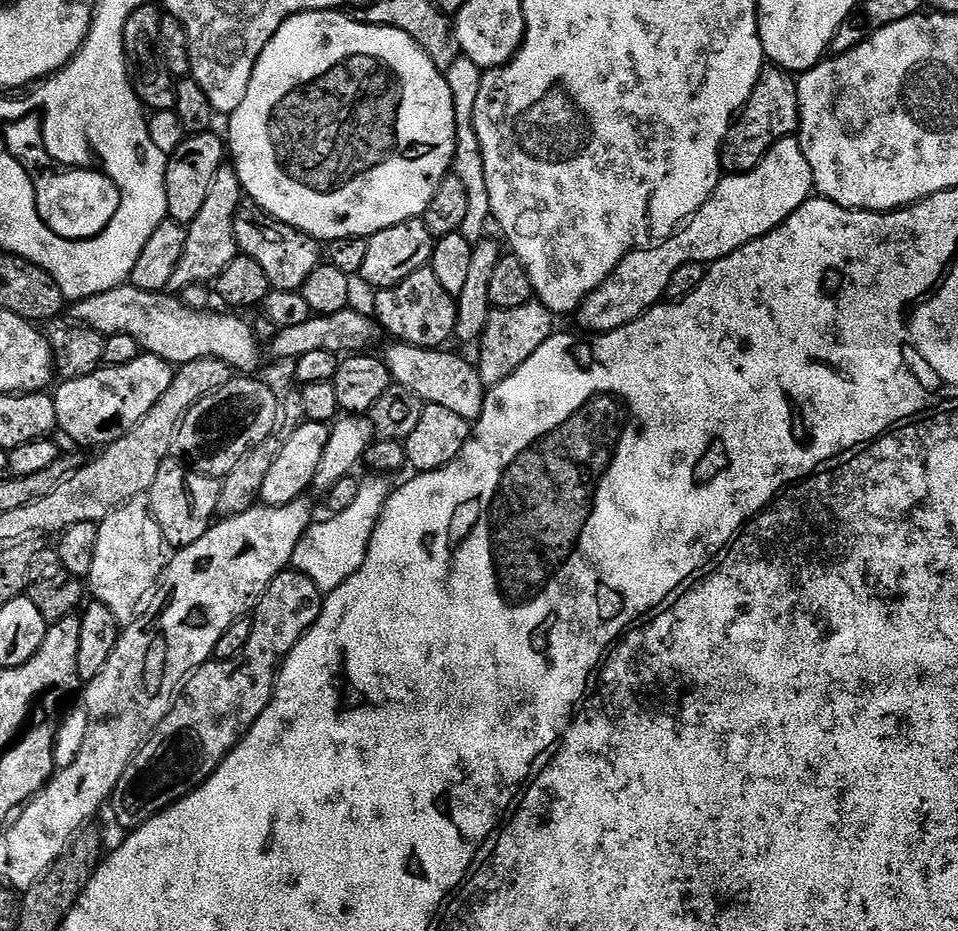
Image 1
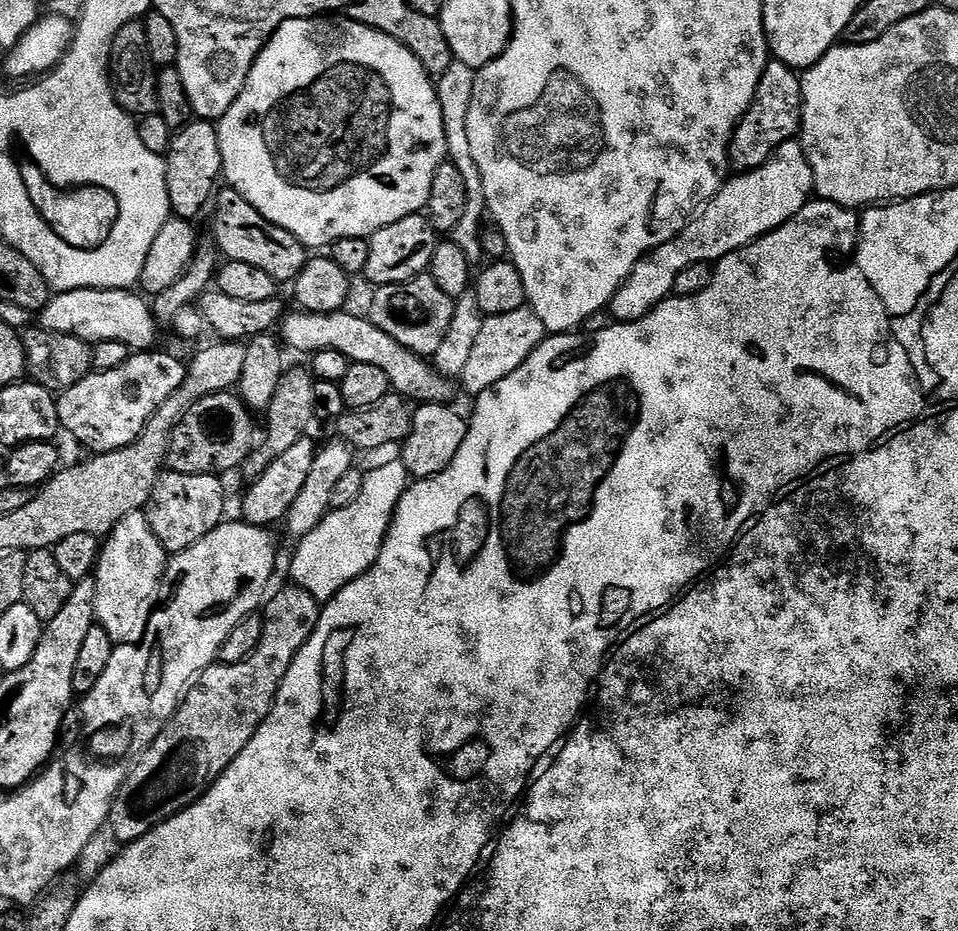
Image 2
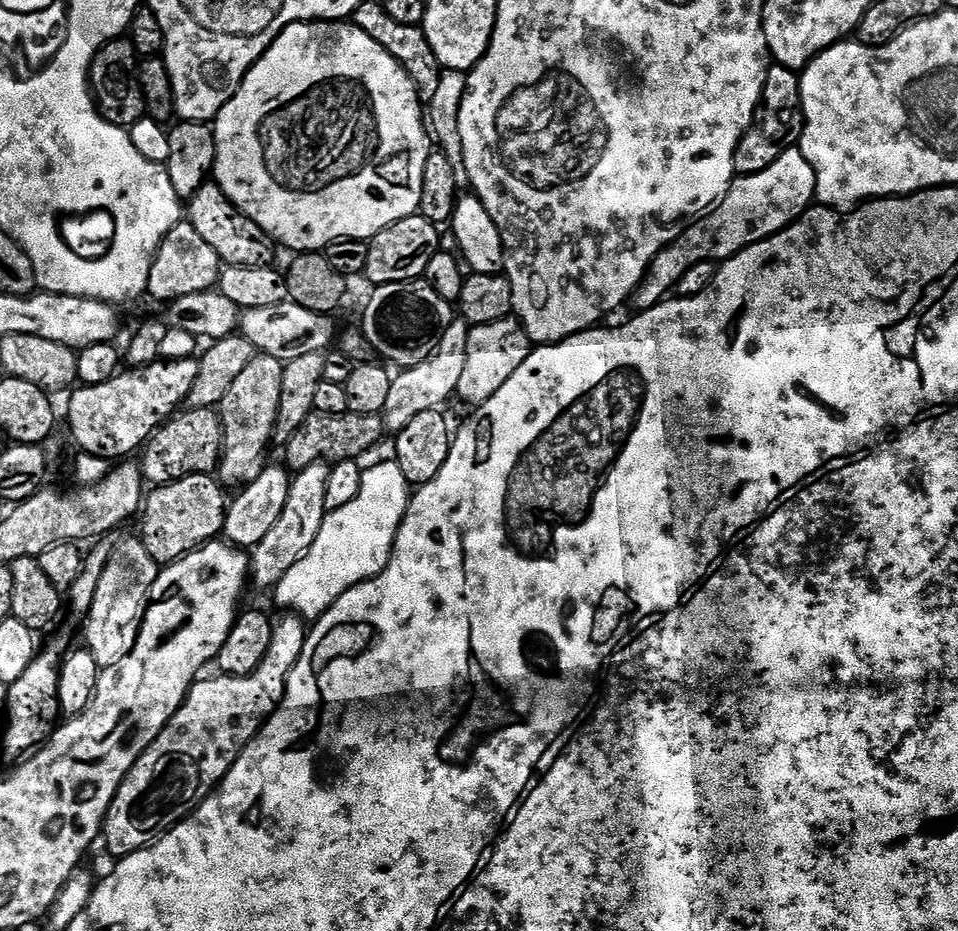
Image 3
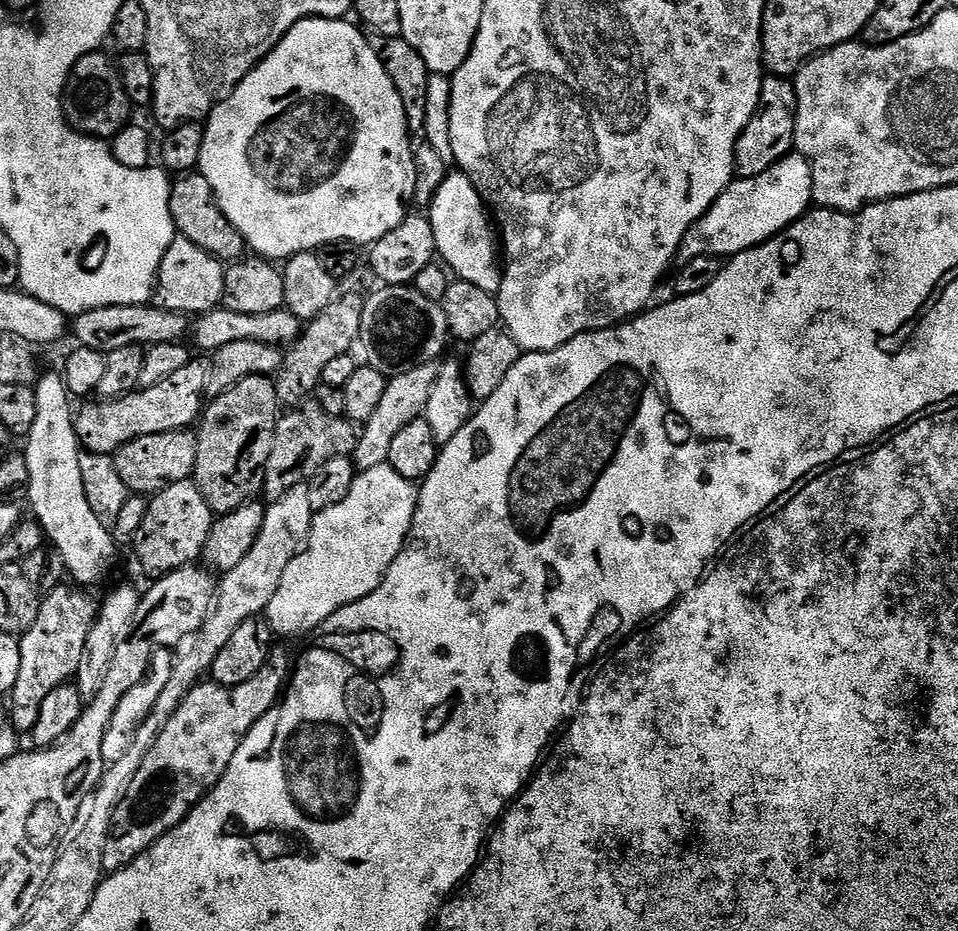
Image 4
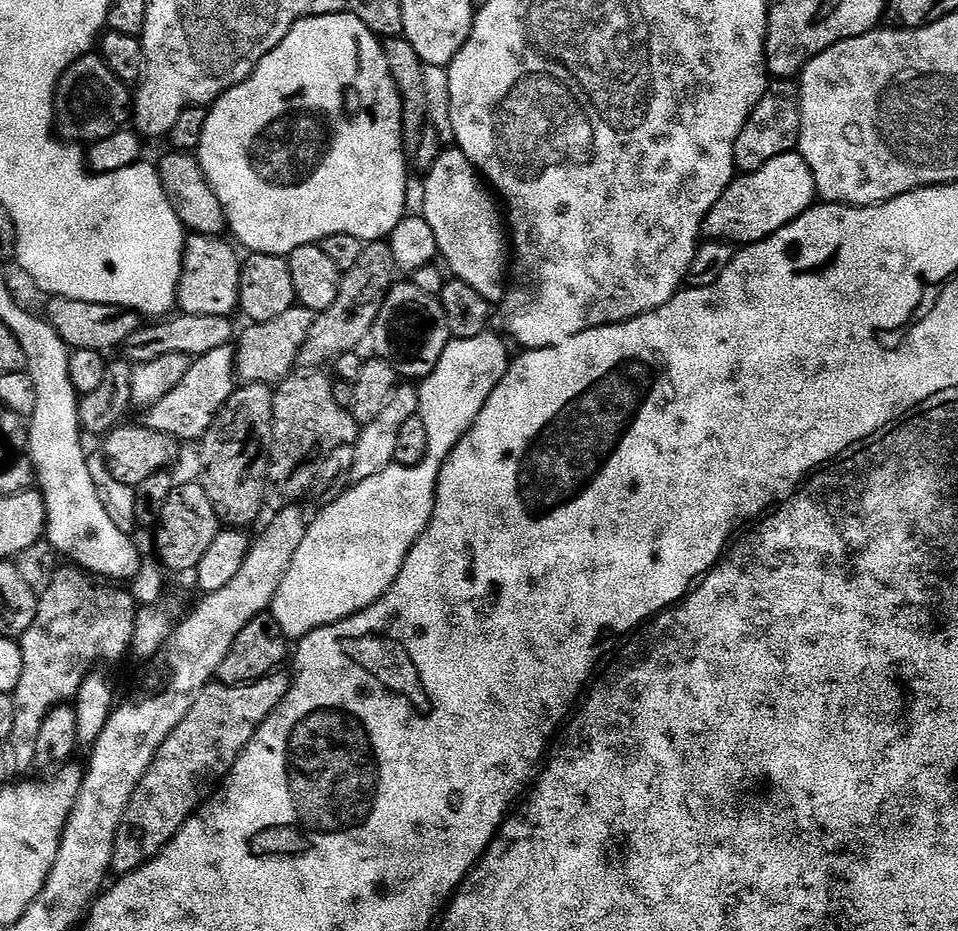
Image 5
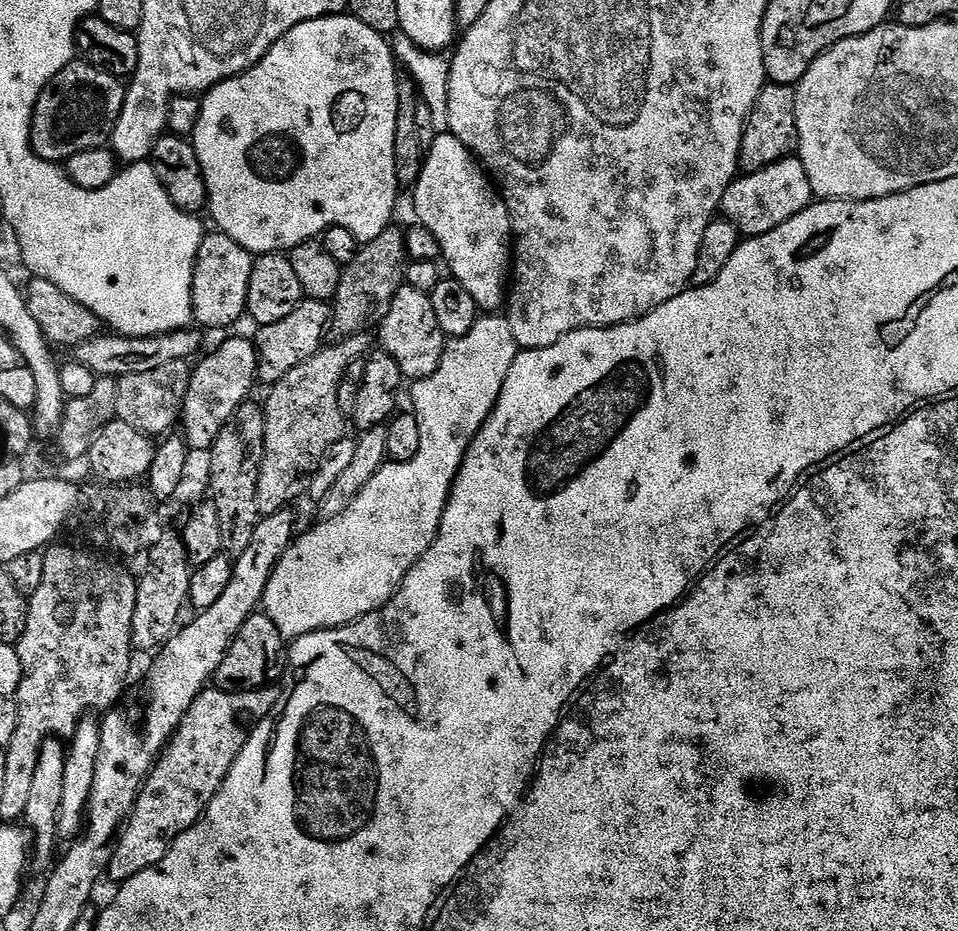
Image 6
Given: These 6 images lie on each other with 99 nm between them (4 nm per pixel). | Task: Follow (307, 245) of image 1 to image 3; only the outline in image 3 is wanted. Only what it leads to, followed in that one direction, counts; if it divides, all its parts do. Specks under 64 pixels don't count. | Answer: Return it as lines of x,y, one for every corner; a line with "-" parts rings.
205,182
194,193
186,204
187,223
202,234
202,238
214,249
214,254
225,264
234,266
269,266
278,253
278,245
258,222
254,222
246,214
242,214
226,198
226,194
215,182

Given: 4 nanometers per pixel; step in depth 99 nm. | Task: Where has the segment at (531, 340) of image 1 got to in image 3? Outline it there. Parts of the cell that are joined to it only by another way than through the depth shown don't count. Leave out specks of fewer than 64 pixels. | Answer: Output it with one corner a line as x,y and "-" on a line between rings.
514,316
471,327
468,331
465,369
462,370
461,381
456,387
457,397
472,404
471,407
480,407
522,366
533,347
520,321

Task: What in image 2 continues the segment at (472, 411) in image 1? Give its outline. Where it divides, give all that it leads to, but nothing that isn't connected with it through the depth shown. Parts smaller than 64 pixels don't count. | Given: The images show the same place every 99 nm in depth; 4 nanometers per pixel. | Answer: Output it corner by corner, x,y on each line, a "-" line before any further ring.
292,310
278,325
278,336
285,349
311,354
322,350
338,350
353,364
378,366
386,374
391,391
409,402
420,404
445,404
452,402
458,392
457,385
447,376
441,376
425,357
414,354
394,342
390,334
378,330
367,315
351,316
351,311
314,314
303,310

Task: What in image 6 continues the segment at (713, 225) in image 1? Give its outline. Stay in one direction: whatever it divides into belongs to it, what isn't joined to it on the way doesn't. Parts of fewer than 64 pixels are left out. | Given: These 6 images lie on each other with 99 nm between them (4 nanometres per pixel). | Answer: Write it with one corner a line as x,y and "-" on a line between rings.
789,158
733,180
724,195
722,216
739,230
741,237
761,236
806,210
813,200
810,178
802,162
798,158

